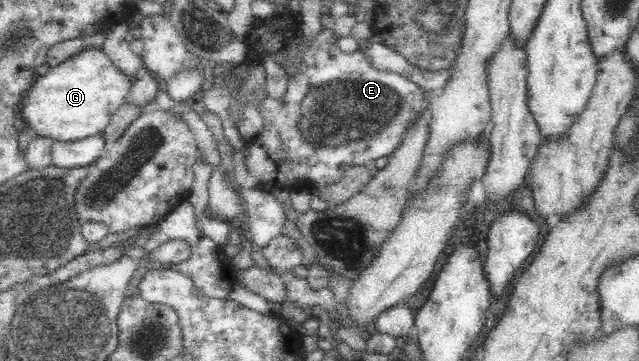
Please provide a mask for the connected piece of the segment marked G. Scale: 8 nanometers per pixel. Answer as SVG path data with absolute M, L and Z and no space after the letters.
M87 47L79 51L79 54L70 56L65 62L51 67L45 75L38 76L23 96L19 106L22 108L26 125L29 126L27 130L34 135L48 136L54 141L61 142L81 140L102 132L116 110L125 103L125 96L132 84L133 81L112 63L102 48Z

